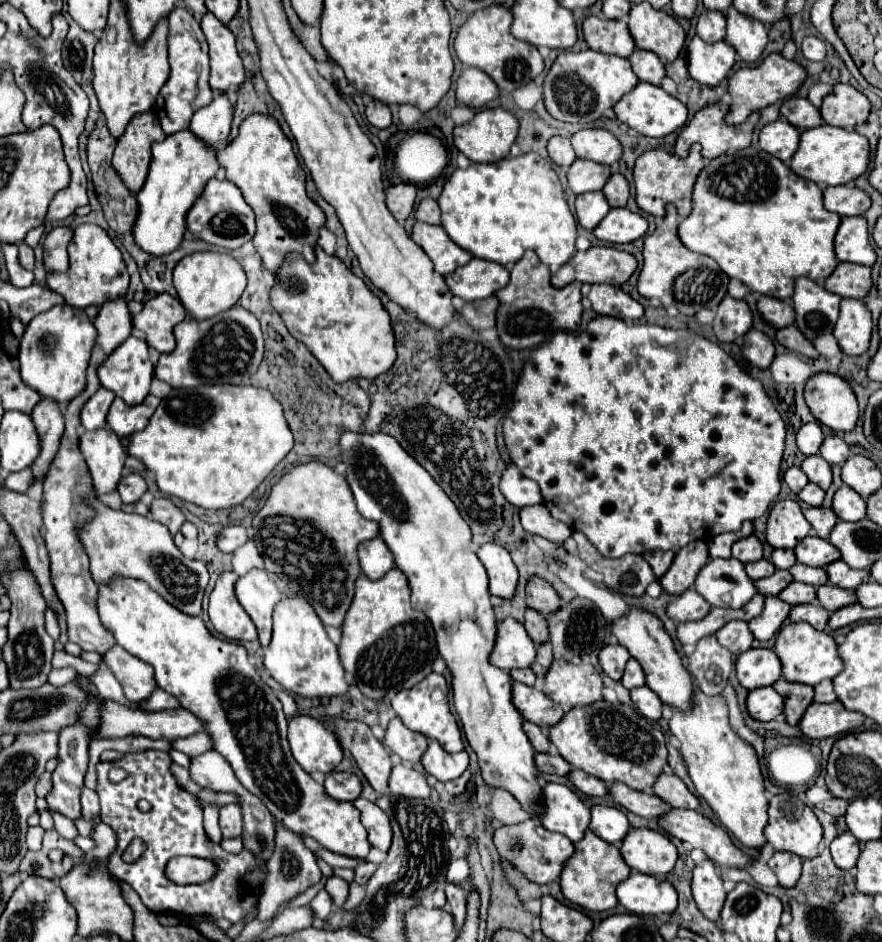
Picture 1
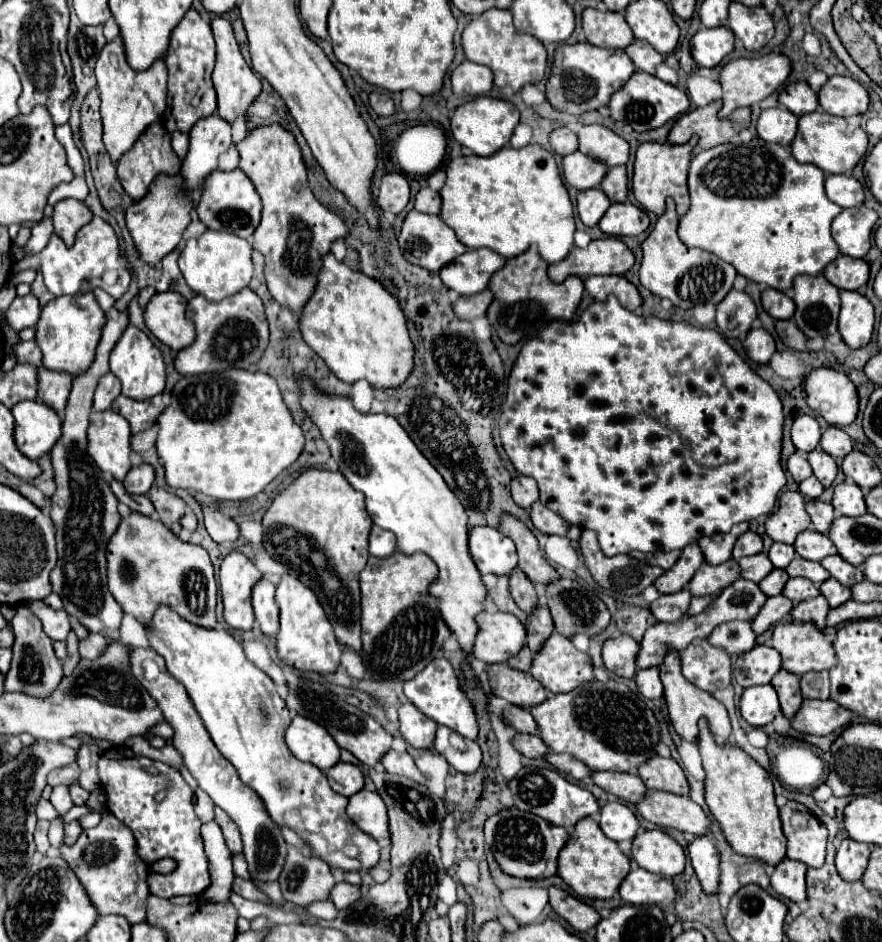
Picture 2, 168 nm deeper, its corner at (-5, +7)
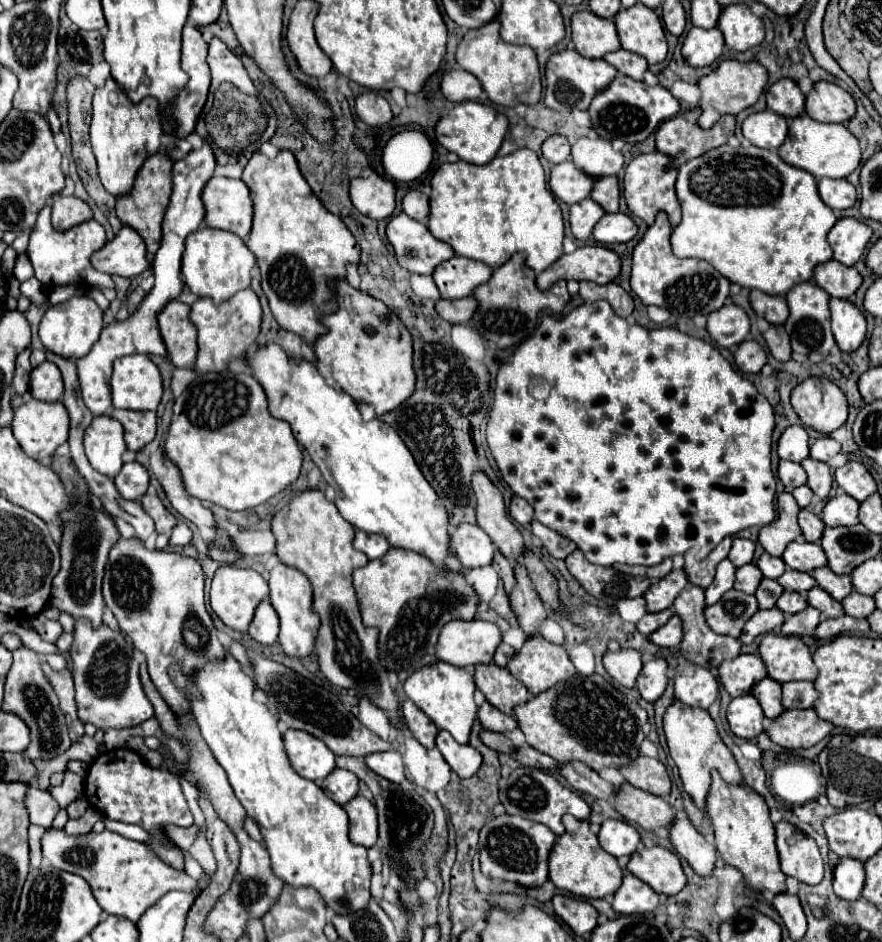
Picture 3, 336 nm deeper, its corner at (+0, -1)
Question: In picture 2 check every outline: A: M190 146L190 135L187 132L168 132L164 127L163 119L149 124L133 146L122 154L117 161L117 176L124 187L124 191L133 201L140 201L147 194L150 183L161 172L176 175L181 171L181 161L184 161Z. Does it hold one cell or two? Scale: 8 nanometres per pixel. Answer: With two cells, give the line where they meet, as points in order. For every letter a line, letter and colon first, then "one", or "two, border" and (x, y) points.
A: two, border (171, 132), (171, 149), (181, 160)

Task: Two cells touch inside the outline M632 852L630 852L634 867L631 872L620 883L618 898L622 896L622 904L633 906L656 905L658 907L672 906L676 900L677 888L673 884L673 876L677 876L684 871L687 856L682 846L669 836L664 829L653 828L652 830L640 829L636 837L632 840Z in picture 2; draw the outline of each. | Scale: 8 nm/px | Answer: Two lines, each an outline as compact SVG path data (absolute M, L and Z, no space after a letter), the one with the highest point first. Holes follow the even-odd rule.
M640 829L631 849L632 864L643 870L670 878L684 871L685 850L664 829Z
M634 866L631 872L620 883L618 898L622 896L622 904L633 906L656 905L658 907L672 906L676 900L677 888L673 880L667 876L659 876Z

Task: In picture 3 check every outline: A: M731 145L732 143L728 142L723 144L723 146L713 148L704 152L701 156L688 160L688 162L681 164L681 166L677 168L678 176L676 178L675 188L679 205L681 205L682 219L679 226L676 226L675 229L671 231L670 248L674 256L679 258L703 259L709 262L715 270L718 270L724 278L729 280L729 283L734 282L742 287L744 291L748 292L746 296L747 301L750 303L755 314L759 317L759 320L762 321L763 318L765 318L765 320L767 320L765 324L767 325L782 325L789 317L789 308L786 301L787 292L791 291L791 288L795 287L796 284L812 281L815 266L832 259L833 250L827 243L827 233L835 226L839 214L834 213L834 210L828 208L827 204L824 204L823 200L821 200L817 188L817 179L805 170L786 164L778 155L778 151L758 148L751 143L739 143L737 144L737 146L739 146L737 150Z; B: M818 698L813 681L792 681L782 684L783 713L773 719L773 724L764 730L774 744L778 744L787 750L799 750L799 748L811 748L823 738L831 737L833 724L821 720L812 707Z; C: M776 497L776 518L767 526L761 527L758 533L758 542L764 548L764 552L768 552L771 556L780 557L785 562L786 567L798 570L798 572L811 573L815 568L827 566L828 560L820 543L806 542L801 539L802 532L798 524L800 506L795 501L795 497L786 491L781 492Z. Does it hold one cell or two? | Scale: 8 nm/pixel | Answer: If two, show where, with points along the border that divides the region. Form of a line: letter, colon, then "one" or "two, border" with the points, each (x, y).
A: two, border (748, 292), (755, 288), (768, 294), (785, 297)
B: two, border (812, 707), (798, 708), (784, 710)
C: two, border (800, 538), (792, 541), (782, 551), (780, 557)

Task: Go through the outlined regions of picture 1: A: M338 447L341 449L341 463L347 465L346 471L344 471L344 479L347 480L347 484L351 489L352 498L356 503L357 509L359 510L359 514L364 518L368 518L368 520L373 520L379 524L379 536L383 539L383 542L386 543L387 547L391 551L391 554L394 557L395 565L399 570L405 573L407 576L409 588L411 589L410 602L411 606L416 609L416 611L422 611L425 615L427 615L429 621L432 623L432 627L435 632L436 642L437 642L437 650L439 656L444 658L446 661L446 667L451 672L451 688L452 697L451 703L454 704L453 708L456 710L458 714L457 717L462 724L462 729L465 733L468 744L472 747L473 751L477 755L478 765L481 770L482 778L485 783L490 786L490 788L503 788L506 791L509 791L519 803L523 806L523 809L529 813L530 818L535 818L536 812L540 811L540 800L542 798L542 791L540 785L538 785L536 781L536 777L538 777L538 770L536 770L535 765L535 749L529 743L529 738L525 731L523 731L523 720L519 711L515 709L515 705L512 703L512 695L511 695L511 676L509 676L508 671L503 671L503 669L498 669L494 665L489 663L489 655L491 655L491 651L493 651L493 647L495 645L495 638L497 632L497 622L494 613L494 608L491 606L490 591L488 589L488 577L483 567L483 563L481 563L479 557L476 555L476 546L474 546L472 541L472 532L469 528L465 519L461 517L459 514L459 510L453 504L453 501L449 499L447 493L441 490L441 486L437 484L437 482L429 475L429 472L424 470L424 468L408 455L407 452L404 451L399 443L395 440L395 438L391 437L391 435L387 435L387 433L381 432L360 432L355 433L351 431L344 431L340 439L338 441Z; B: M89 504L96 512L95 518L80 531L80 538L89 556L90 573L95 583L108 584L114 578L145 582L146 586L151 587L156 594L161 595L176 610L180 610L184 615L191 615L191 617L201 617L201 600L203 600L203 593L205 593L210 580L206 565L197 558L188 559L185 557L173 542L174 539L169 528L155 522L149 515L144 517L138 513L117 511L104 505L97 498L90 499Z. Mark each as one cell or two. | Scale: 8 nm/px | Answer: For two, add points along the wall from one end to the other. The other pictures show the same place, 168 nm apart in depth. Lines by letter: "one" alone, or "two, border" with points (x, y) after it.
A: one
B: one

